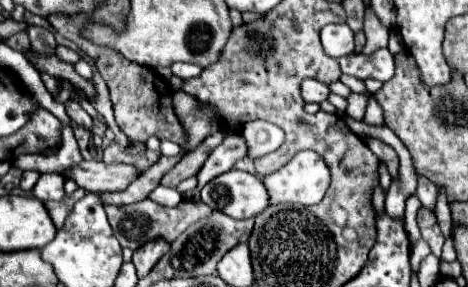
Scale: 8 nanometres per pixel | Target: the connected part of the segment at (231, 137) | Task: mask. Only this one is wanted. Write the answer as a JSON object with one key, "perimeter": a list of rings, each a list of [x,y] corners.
{"perimeter":[[[228,134],[228,136],[224,138],[224,142],[210,152],[208,160],[204,162],[204,166],[202,166],[200,172],[196,174],[196,178],[198,178],[198,188],[204,188],[204,184],[210,182],[212,178],[216,178],[216,176],[232,170],[232,166],[234,166],[240,158],[244,158],[246,152],[248,152],[248,148],[246,148],[244,138],[242,138],[240,134]]]}

